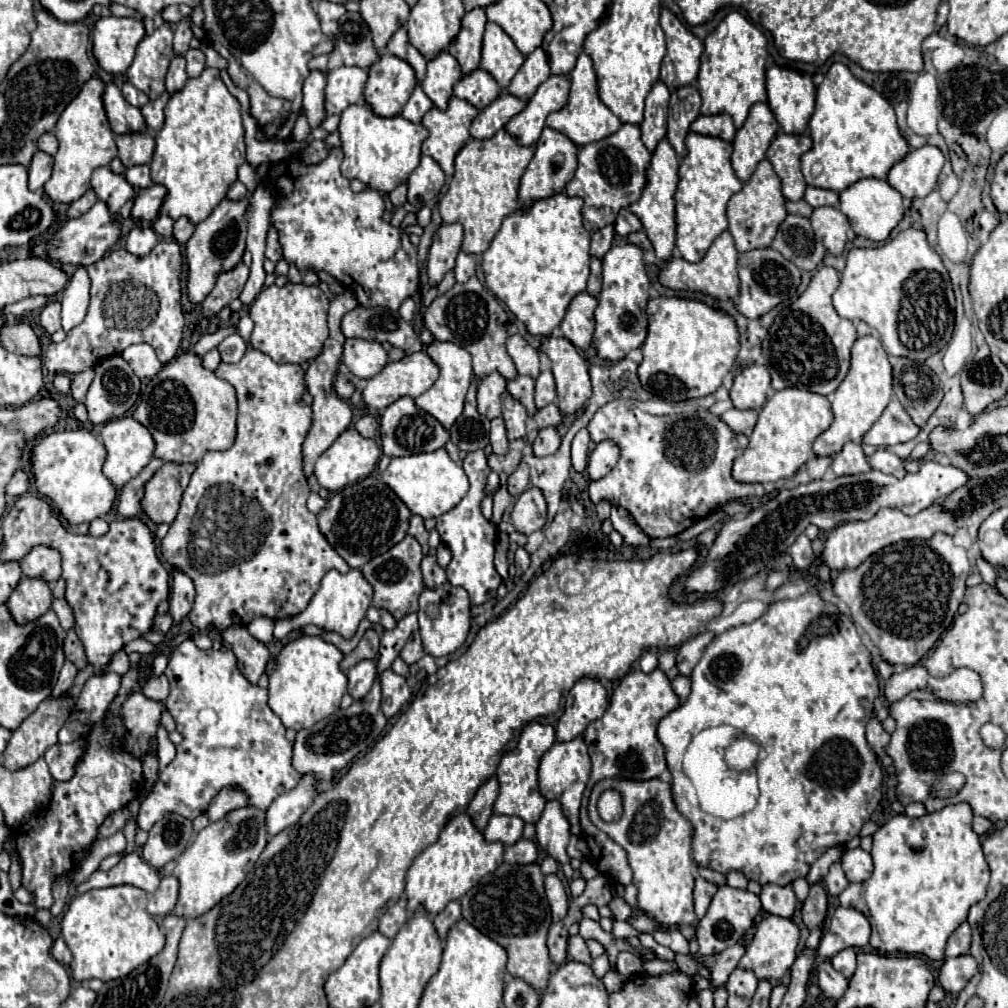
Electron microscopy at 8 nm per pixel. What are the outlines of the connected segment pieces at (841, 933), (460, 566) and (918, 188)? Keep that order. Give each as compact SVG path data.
M837 907L833 917L827 921L817 953L831 959L835 953L847 947L865 947L869 943L871 925L857 909Z
M477 449L467 453L467 457L463 459L463 469L469 477L469 491L463 497L463 501L459 501L459 505L455 505L451 511L443 513L437 519L437 531L441 535L441 541L451 549L451 563L447 567L447 579L453 585L459 585L463 589L467 589L469 597L471 597L471 605L481 605L487 599L495 597L495 591L501 583L499 573L495 571L493 565L493 555L495 555L495 539L497 539L497 527L495 523L487 521L481 513L481 501L485 497L483 487L487 481L487 475L491 473L491 467L487 465L487 455Z
M923 145L919 149L909 149L909 153L889 169L887 181L907 199L925 197L935 189L943 163L945 157L939 147Z

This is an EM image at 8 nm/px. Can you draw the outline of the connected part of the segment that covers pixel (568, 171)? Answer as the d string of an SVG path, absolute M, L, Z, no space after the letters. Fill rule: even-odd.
M545 127L537 145L535 145L535 155L521 179L521 187L519 187L521 203L529 205L535 199L549 197L551 193L561 193L565 189L567 181L573 177L575 169L577 169L577 145L563 133Z

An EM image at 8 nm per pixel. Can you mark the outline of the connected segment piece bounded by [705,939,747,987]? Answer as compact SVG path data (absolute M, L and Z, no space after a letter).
M739 939L733 947L727 947L725 951L721 951L719 955L713 957L705 957L705 967L711 969L713 975L713 985L723 985L727 981L727 977L731 975L731 971L739 965L739 959L745 953L745 943L743 939Z

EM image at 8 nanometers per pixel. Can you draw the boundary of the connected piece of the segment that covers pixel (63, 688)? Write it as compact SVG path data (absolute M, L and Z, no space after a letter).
M65 661L61 675L59 675L59 681L51 691L51 697L63 697L73 687L77 673L79 673L79 669L75 669L75 665L71 665L71 661Z

